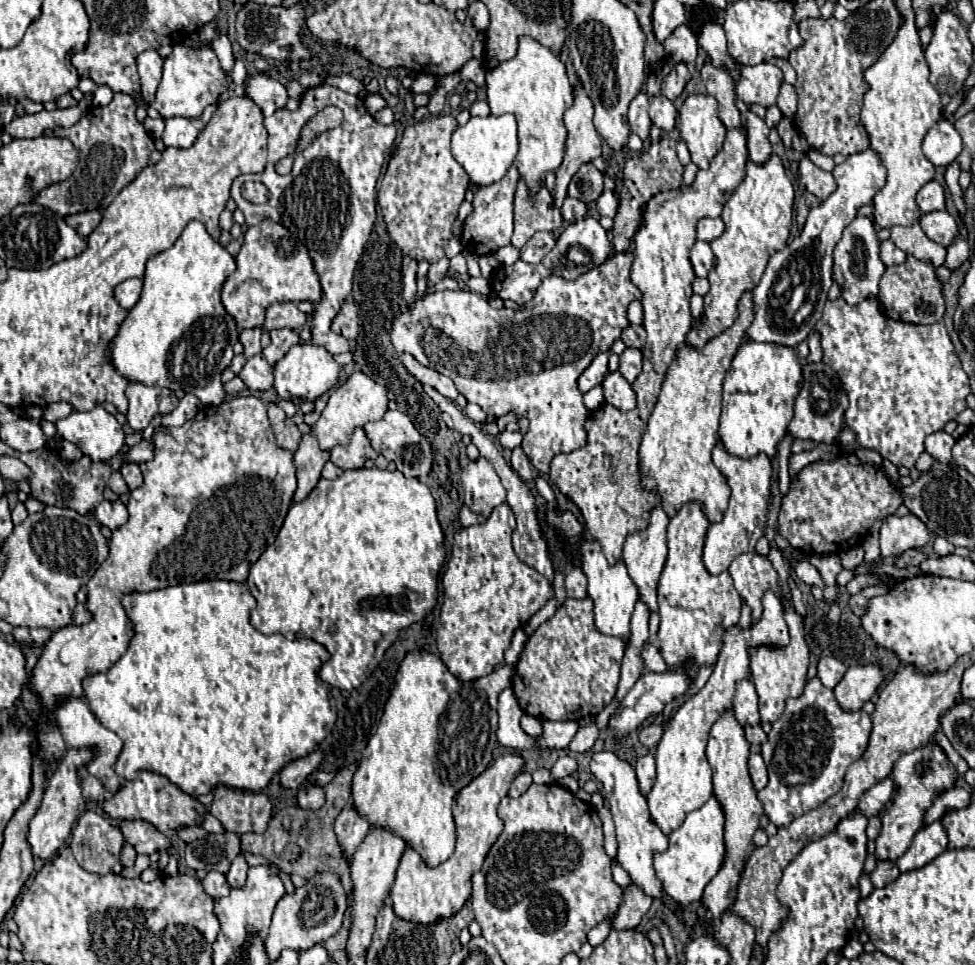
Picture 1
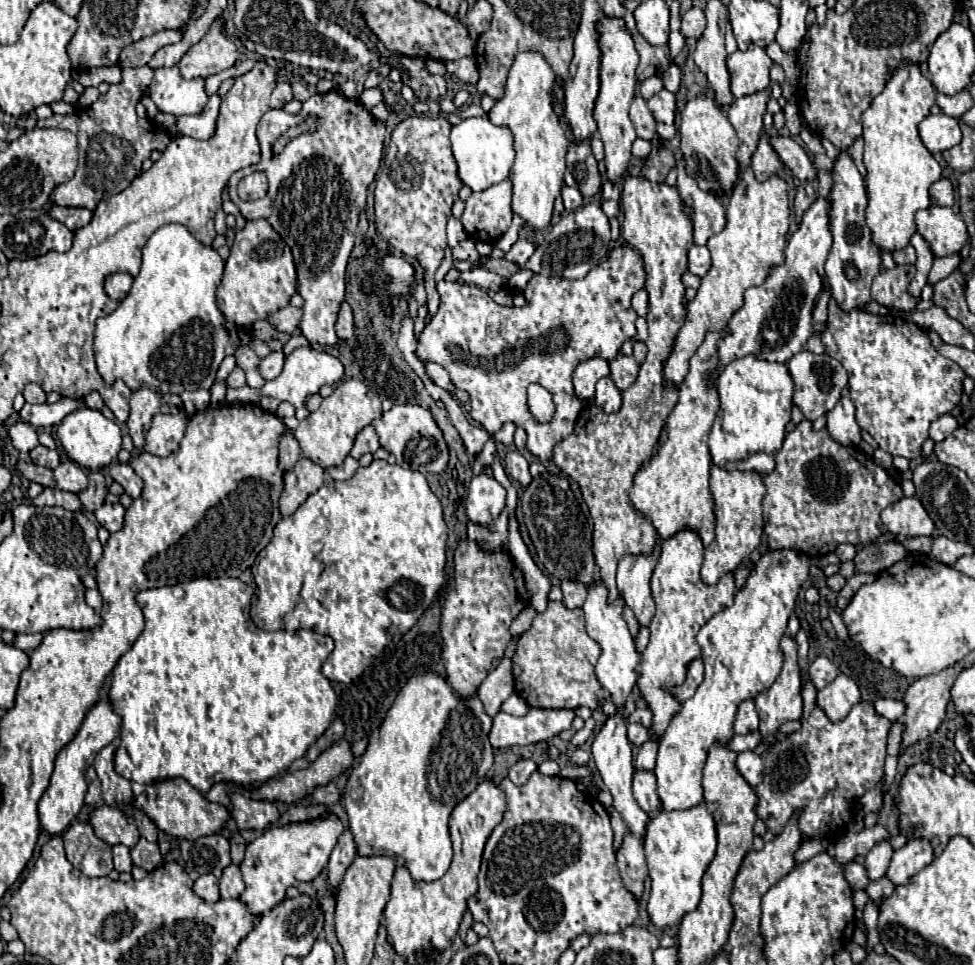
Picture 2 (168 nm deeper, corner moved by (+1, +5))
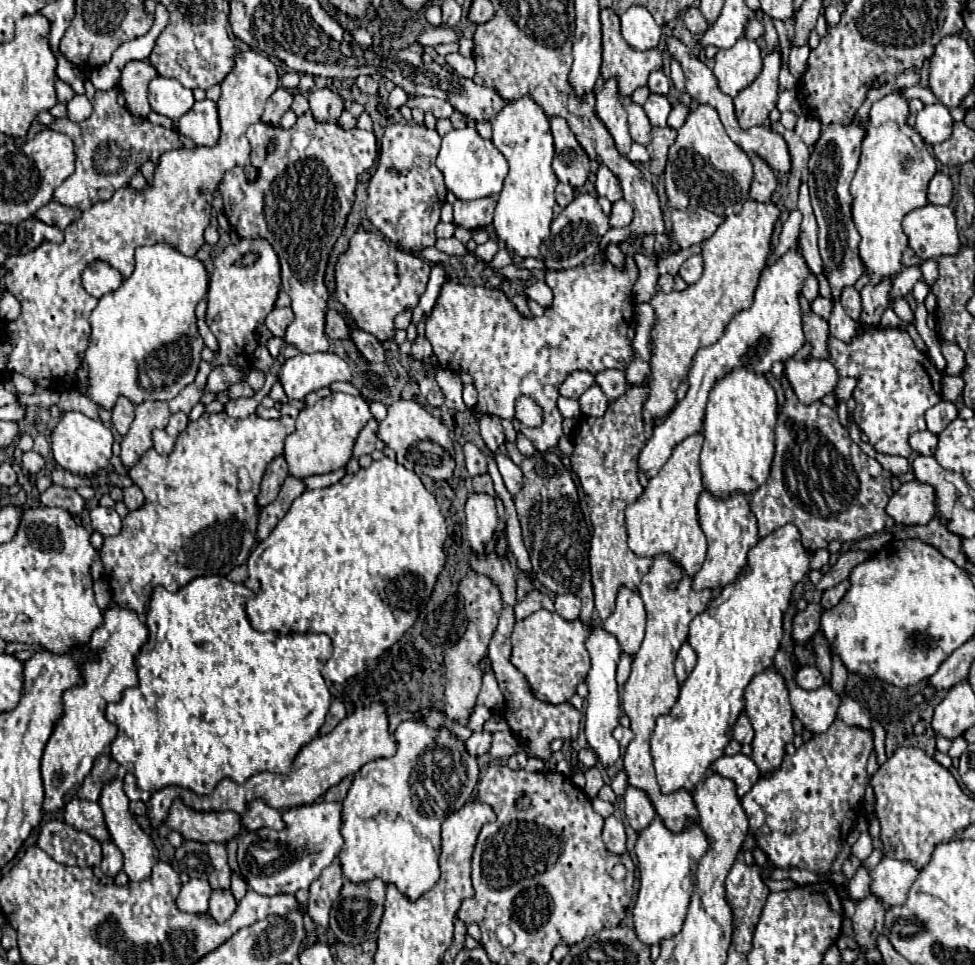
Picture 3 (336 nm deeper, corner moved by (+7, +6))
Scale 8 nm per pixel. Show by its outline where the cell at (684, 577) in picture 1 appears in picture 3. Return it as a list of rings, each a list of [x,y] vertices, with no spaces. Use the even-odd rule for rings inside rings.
[[[658,555],[654,559],[650,571],[642,577],[642,583],[638,585],[638,593],[644,601],[646,615],[648,615],[646,635],[644,635],[640,651],[636,653],[636,657],[632,661],[632,673],[626,681],[624,693],[622,693],[622,709],[628,715],[630,729],[634,733],[634,739],[630,741],[630,745],[626,747],[626,753],[624,753],[624,769],[622,771],[626,773],[630,787],[642,789],[650,797],[650,801],[656,809],[656,815],[662,817],[662,821],[666,821],[666,827],[674,829],[674,833],[680,833],[682,829],[686,829],[686,817],[690,817],[690,821],[698,821],[698,811],[692,801],[692,793],[688,789],[682,789],[682,793],[668,793],[668,795],[664,795],[660,791],[660,787],[656,783],[654,767],[652,767],[650,735],[654,731],[656,717],[668,713],[670,707],[678,699],[680,685],[674,675],[674,659],[676,659],[680,645],[688,639],[688,625],[712,601],[710,589],[694,591],[690,587],[690,583],[692,581],[688,577],[684,577],[684,571],[680,567],[676,567],[668,555]],[[670,581],[678,581],[678,587],[674,591],[668,589]]]

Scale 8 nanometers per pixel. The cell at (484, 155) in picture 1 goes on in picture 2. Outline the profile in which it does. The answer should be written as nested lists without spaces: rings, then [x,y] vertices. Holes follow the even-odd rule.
[[[466,118],[458,126],[452,126],[450,142],[458,164],[458,176],[474,192],[486,190],[492,184],[498,184],[508,178],[514,162],[512,132],[508,130],[508,126],[496,126],[488,118]]]

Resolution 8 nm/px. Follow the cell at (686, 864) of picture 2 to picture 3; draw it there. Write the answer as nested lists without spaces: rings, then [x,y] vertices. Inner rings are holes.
[[[656,817],[636,841],[636,857],[640,871],[640,891],[632,911],[636,935],[646,945],[660,945],[660,941],[674,937],[686,919],[686,909],[694,891],[694,875],[700,857],[706,853],[708,841],[698,823],[688,825],[682,833],[672,833]]]

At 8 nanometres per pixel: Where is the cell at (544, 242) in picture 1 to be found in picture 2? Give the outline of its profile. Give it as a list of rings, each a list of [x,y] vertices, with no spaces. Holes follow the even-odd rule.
[[[522,238],[506,252],[506,260],[514,262],[518,266],[524,266],[528,262],[528,258],[534,254],[534,250],[536,250],[536,244],[528,238]]]

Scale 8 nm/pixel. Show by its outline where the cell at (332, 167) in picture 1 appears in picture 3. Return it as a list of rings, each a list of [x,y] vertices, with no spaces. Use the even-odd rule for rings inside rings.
[[[308,111],[298,117],[292,129],[258,121],[248,127],[248,141],[252,147],[250,161],[258,169],[258,179],[256,183],[248,183],[242,167],[224,173],[218,183],[224,215],[238,237],[266,239],[280,259],[280,287],[290,297],[294,311],[294,321],[288,325],[284,341],[300,353],[328,351],[328,337],[324,333],[328,303],[324,269],[352,209],[358,175],[378,155],[376,137],[360,129],[344,131],[338,123],[316,123]],[[270,143],[274,143],[274,149],[268,153]]]

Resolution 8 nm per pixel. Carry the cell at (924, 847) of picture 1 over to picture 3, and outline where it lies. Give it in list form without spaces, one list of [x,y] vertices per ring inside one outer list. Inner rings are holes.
[[[884,857],[870,871],[870,877],[872,877],[870,893],[874,893],[874,897],[882,897],[882,905],[890,909],[894,905],[906,903],[906,893],[910,891],[910,885],[916,881],[918,871],[910,861]]]

